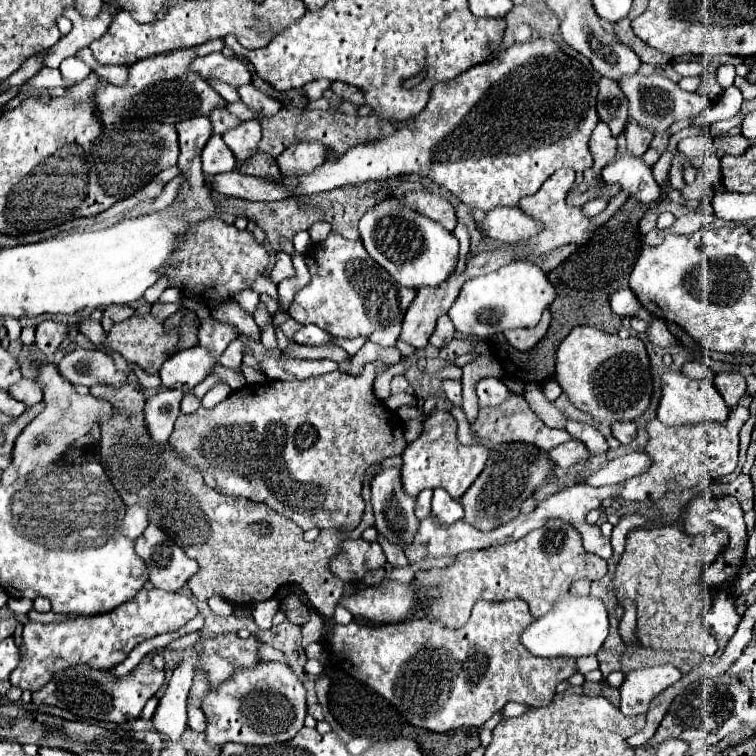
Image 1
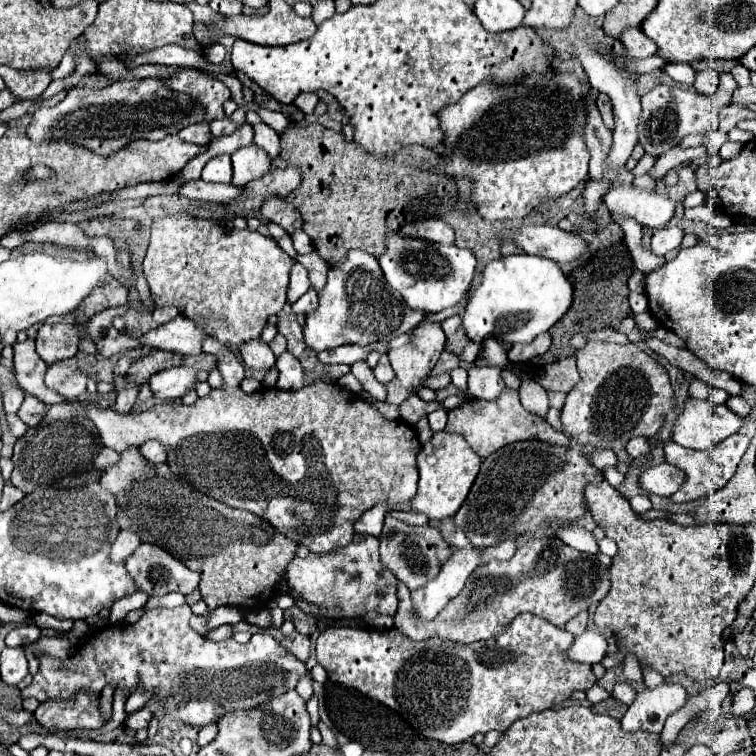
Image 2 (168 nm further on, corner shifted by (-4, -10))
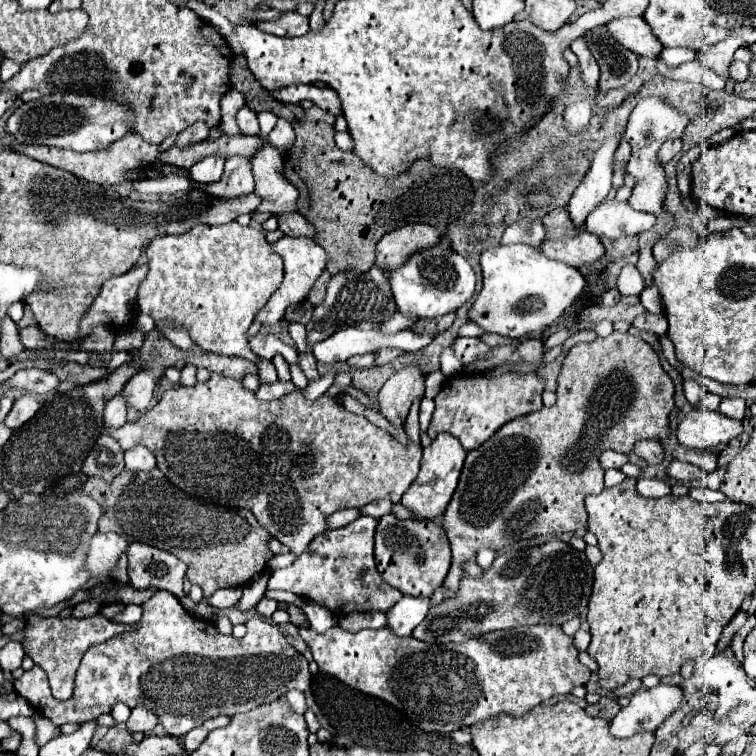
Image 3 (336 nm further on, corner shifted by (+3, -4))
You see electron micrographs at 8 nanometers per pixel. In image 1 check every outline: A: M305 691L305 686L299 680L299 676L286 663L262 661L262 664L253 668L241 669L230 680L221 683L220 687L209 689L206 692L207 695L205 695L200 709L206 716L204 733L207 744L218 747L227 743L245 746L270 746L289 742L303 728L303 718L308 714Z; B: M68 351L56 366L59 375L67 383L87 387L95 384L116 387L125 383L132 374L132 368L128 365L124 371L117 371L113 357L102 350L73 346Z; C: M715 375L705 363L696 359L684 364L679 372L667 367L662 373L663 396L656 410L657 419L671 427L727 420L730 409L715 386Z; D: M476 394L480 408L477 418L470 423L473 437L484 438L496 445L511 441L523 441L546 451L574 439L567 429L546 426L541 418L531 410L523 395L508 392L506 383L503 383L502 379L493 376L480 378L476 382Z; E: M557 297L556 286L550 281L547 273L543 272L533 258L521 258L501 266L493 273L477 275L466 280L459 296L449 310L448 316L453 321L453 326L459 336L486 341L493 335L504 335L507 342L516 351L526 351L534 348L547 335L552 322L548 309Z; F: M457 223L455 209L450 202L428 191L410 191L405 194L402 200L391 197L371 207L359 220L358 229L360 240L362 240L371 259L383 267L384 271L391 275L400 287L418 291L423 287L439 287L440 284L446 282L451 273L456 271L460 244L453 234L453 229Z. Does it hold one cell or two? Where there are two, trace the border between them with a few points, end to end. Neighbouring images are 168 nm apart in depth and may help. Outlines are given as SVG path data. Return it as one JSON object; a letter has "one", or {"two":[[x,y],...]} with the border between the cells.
{"A":"one","B":"one","C":{"two":[[681,370],[692,379],[709,379],[713,381]]},"D":{"two":[[508,392],[497,406],[480,407]]},"E":{"two":[[547,311],[541,315],[538,322],[532,327],[510,328],[504,330],[502,334]]},"F":{"two":[[401,200],[408,207],[433,219],[452,232]]}}

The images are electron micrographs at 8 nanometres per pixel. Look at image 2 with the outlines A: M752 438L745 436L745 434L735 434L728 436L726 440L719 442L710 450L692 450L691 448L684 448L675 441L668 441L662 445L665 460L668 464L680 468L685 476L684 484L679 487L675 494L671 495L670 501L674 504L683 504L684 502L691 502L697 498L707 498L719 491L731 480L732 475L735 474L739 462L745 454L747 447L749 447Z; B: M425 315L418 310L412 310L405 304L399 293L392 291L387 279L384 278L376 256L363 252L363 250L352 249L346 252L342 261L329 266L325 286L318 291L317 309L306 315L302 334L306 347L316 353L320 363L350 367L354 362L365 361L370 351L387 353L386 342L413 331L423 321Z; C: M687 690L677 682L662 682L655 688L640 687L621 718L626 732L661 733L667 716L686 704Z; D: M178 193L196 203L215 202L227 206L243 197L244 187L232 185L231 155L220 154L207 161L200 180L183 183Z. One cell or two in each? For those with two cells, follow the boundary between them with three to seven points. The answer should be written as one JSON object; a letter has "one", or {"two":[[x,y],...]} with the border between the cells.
{"A":"one","B":{"two":[[385,342],[381,340],[364,345],[350,343],[323,349],[316,353]]},"C":"one","D":{"two":[[200,179],[210,182],[231,183]]}}

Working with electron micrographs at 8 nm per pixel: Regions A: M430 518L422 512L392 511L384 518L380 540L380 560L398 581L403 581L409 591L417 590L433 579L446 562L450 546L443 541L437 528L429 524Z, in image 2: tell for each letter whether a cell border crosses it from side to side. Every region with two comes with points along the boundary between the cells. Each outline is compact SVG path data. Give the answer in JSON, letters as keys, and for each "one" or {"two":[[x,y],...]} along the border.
{"A":{"two":[[388,515],[412,525],[427,525]]}}

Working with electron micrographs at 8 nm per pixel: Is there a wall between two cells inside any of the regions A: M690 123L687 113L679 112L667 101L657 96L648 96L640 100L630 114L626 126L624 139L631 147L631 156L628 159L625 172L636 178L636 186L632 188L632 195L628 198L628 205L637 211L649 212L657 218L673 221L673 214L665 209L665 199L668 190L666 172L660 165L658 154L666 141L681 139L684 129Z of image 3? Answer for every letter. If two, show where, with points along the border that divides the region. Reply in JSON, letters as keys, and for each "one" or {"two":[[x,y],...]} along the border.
{"A":"one"}

